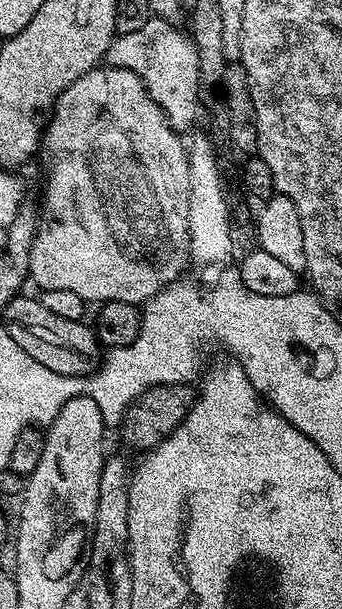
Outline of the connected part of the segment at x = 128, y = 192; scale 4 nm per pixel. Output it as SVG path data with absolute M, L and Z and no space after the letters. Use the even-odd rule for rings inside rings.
M98 66L83 78L75 78L63 94L57 96L51 115L43 128L43 156L49 159L49 169L45 172L45 201L39 204L39 227L37 237L31 246L29 259L29 275L32 283L38 284L41 290L72 290L86 302L127 302L128 304L144 305L158 296L170 284L182 279L181 271L191 264L189 254L189 219L187 218L187 201L191 195L191 170L189 169L189 149L186 141L169 125L163 110L151 98L147 86L135 74L126 68Z

